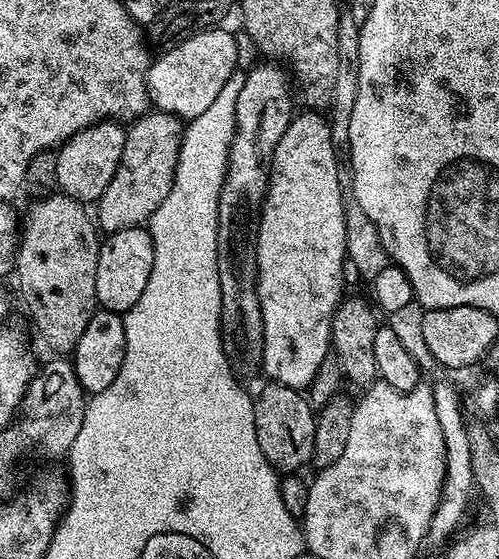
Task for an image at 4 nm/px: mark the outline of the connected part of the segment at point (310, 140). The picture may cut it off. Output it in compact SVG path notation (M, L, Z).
M304 109L299 113L293 114L290 125L286 129L286 133L282 133L282 141L278 141L278 149L274 149L274 157L272 158L272 175L268 179L268 196L264 198L264 206L260 208L258 212L258 226L256 228L256 260L258 261L258 273L256 275L256 292L258 293L258 301L260 302L260 308L262 309L262 321L264 322L264 362L262 364L263 374L268 374L267 378L273 383L281 383L287 387L294 387L297 389L307 389L311 387L314 377L318 373L320 367L325 366L327 357L330 355L330 348L332 345L332 319L336 315L336 310L340 307L340 300L345 298L346 291L344 291L344 267L346 269L347 255L347 239L346 239L346 202L344 203L344 197L346 199L346 190L338 183L338 170L337 162L334 159L334 148L331 140L331 125L329 120L325 118L319 110L316 109Z

